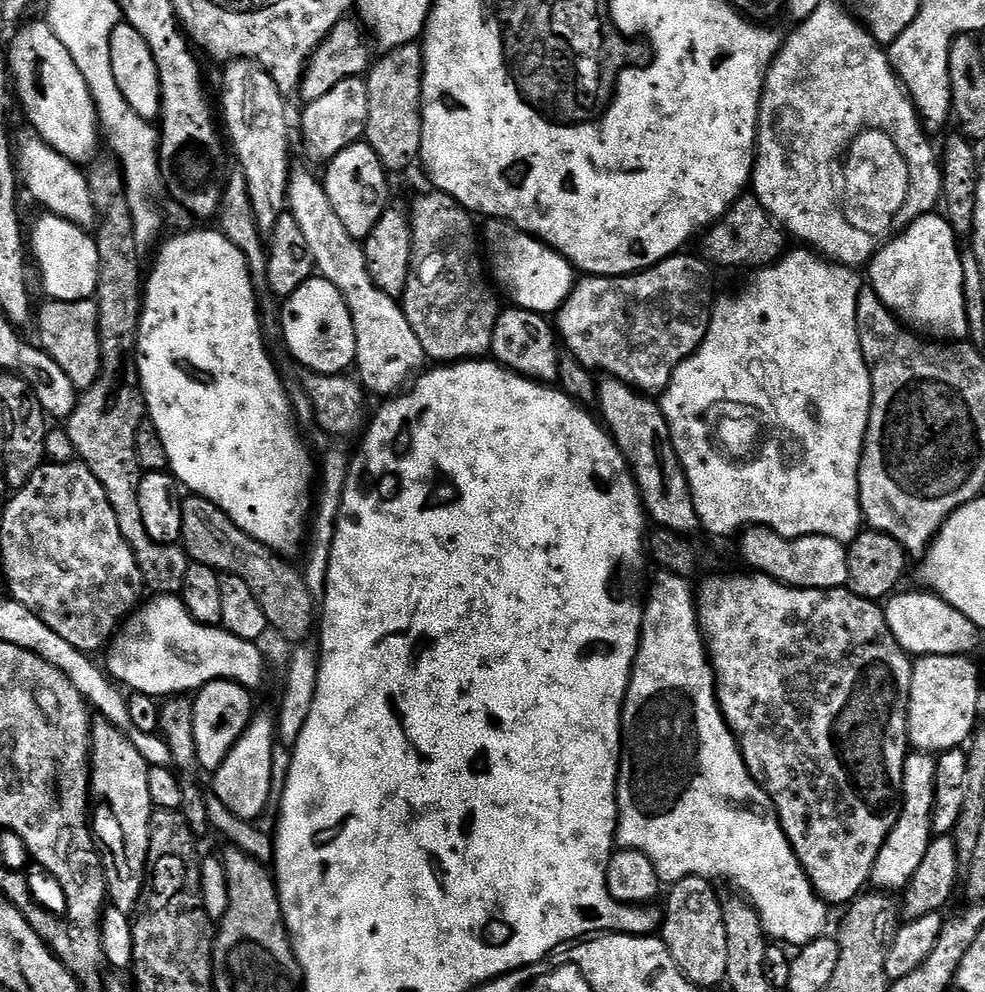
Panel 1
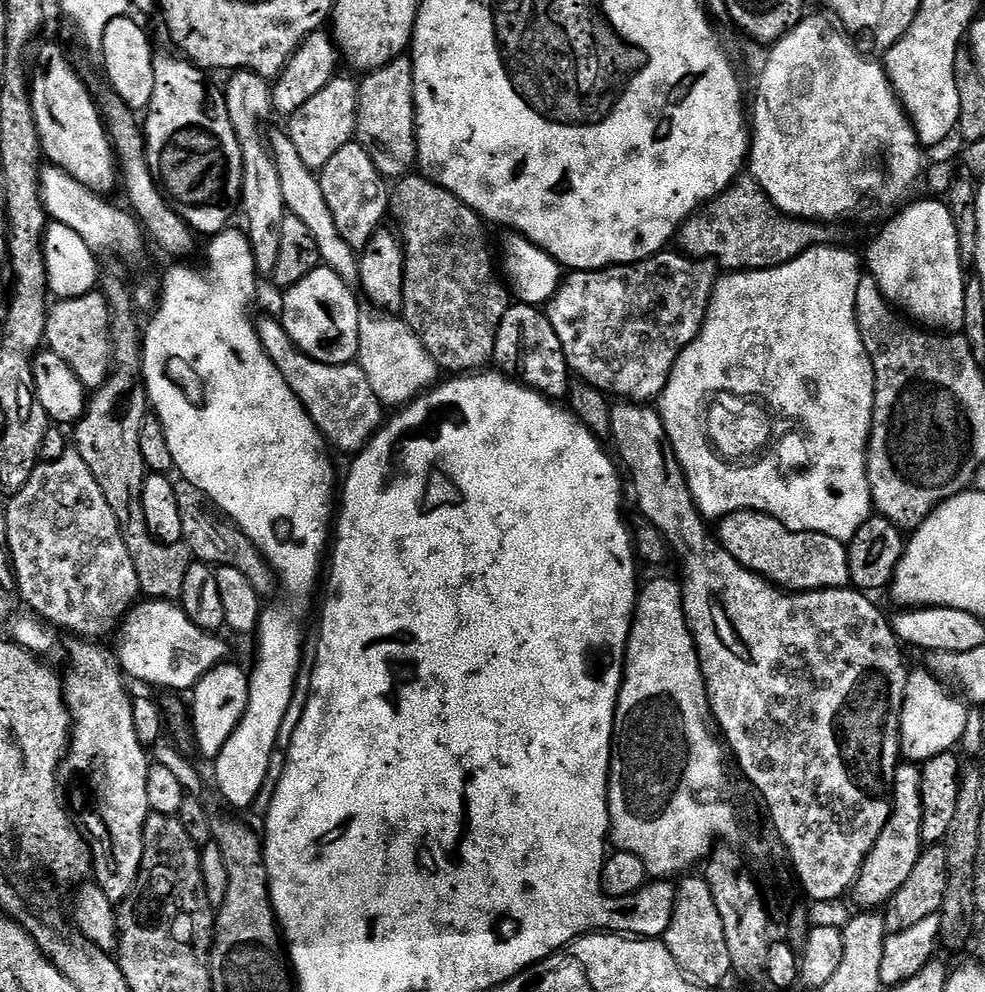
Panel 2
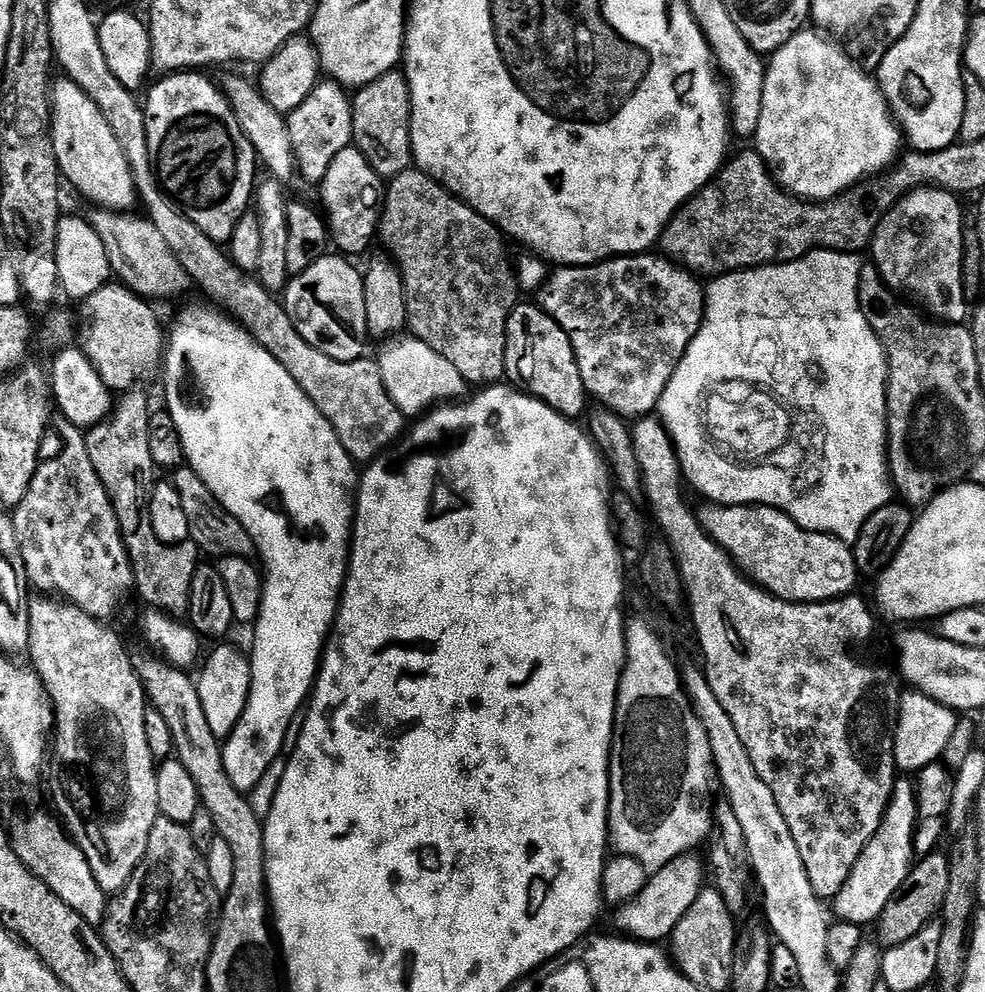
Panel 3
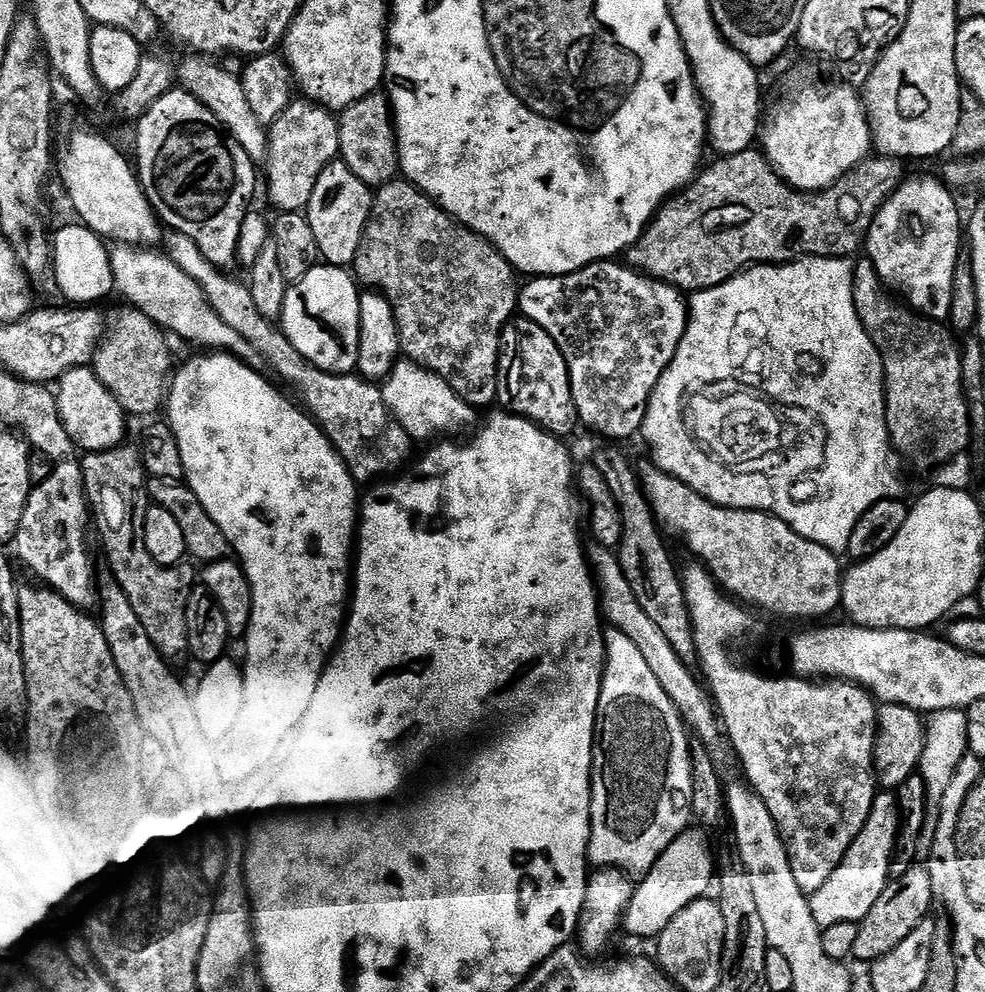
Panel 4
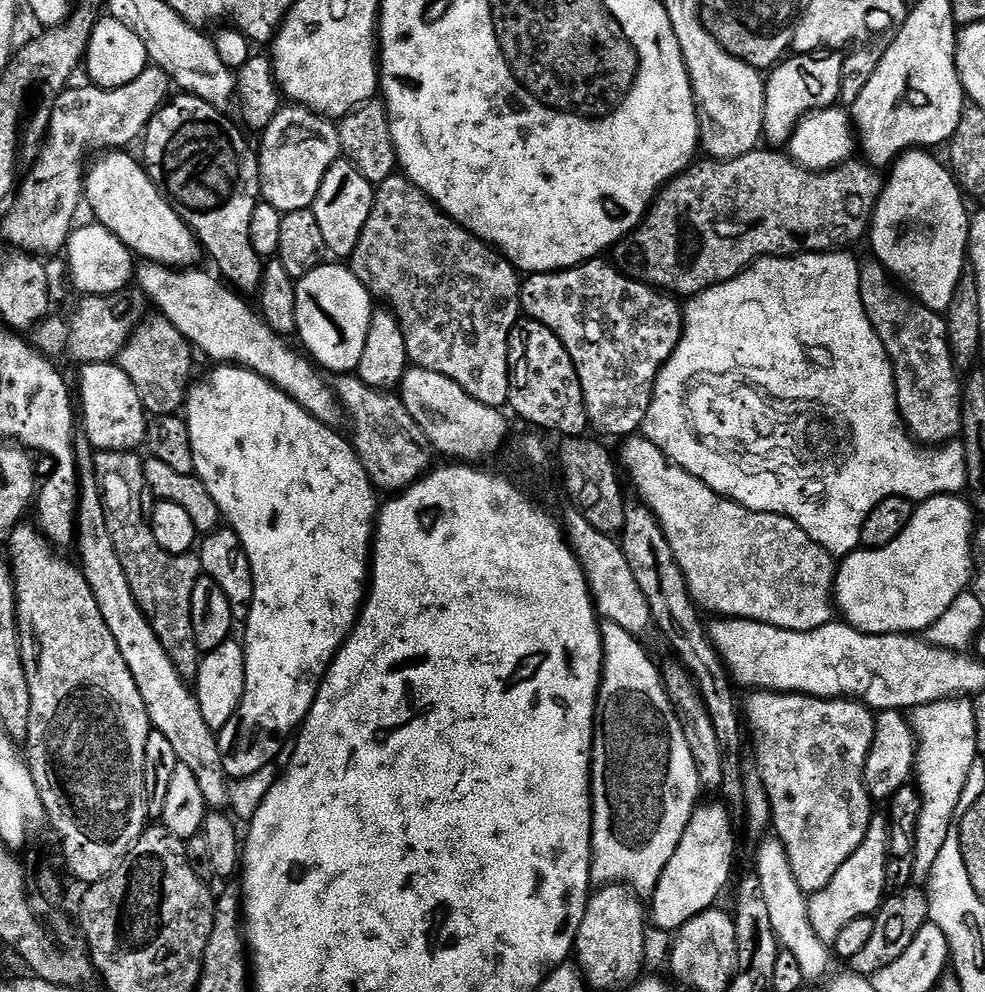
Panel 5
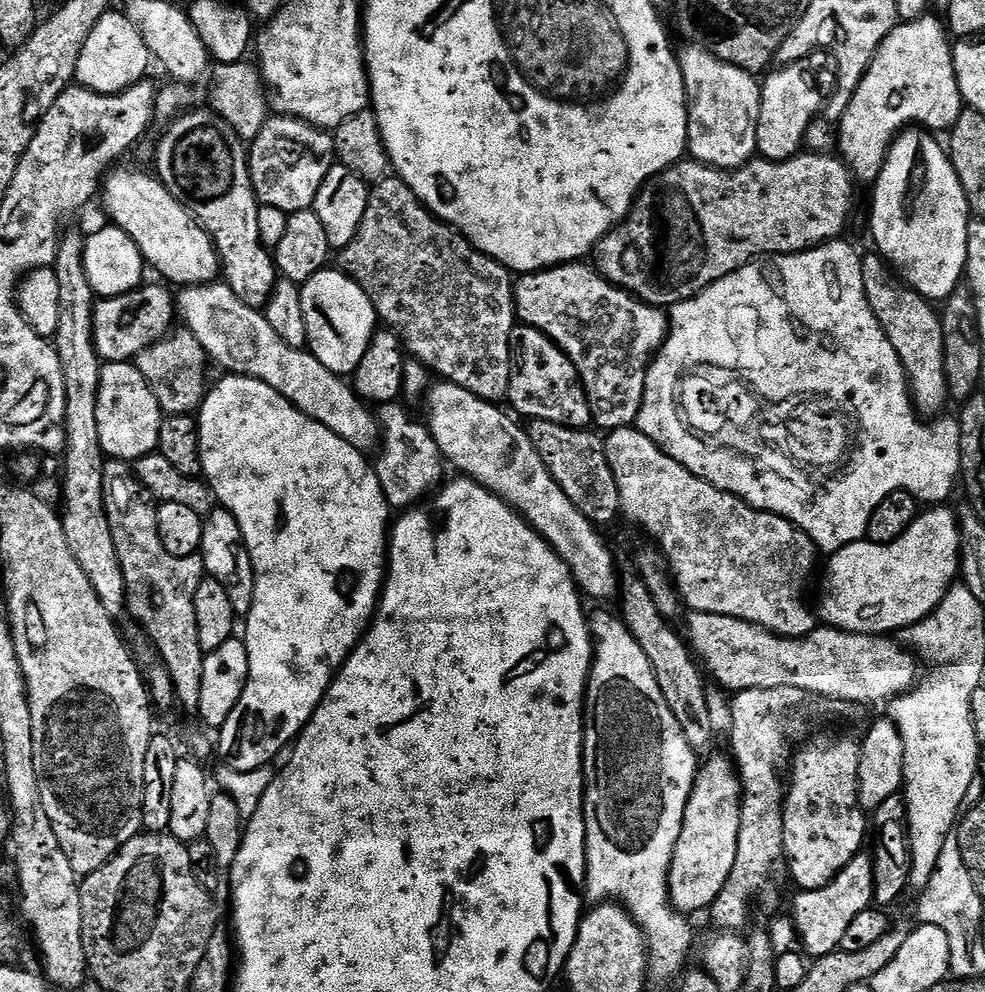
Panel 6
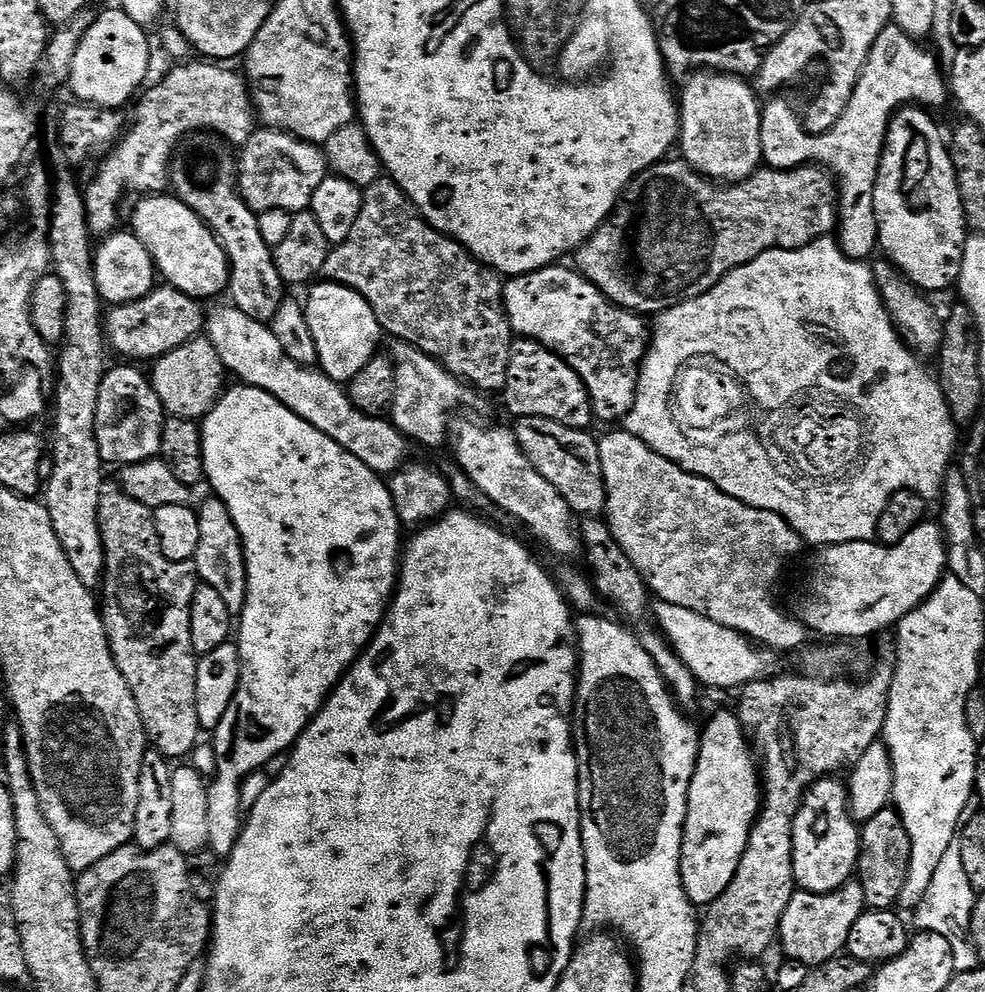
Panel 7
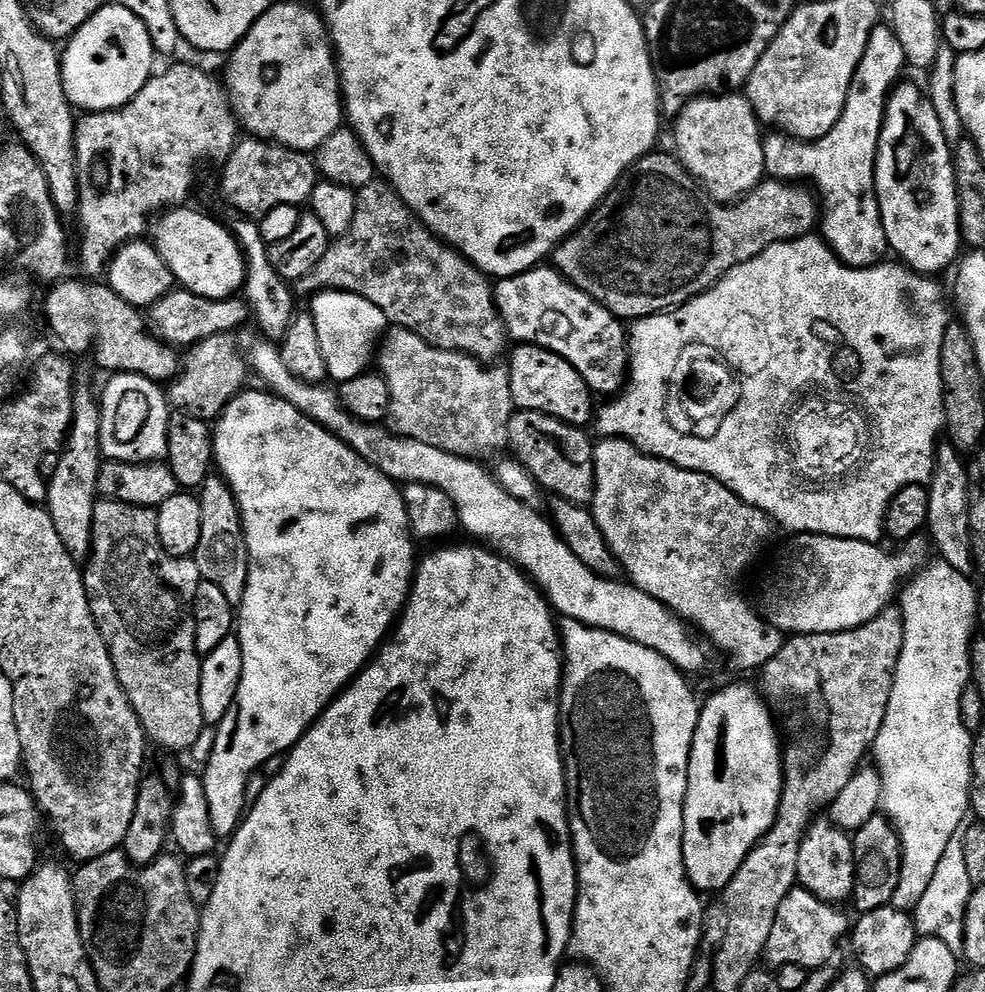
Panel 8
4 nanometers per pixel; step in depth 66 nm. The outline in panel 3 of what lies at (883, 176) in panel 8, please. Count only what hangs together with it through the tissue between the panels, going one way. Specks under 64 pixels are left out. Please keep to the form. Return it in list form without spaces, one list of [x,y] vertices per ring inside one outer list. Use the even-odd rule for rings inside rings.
[[[917,188],[900,197],[880,219],[870,245],[870,260],[881,280],[893,292],[913,296],[908,298],[929,317],[946,324],[964,324],[968,316],[968,304],[964,301],[964,216],[956,200],[959,199],[953,193],[942,188]]]

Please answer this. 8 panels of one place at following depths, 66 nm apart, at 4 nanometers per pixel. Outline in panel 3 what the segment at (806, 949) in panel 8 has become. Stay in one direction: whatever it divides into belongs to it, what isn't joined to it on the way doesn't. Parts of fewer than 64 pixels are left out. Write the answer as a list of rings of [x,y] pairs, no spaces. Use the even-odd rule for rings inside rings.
[[[908,778],[897,779],[892,788],[892,795],[886,801],[884,817],[880,820],[878,830],[868,839],[868,845],[855,857],[856,861],[853,862],[852,868],[850,864],[844,885],[834,898],[837,921],[865,926],[879,920],[882,910],[886,910],[886,902],[894,898],[902,882],[906,882],[906,878],[912,873],[914,863],[912,839],[916,824],[916,789],[913,781]]]

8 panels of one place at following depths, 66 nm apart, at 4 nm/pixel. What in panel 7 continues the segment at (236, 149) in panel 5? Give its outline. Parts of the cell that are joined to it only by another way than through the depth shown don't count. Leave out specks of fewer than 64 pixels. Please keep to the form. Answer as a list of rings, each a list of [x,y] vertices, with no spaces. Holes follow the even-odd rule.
[[[207,130],[185,136],[172,158],[170,188],[176,199],[190,206],[198,218],[207,222],[226,250],[230,266],[226,292],[232,295],[231,307],[255,320],[271,322],[284,302],[286,285],[272,257],[274,249],[262,239],[262,230],[258,230],[257,213],[240,197],[240,188],[236,184],[238,156],[232,148],[223,136]]]

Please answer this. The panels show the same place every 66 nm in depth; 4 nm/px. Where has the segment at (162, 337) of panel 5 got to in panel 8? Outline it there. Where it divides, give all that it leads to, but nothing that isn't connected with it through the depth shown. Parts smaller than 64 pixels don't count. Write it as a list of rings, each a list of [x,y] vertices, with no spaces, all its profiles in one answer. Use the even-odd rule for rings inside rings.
[[[228,334],[211,336],[187,349],[185,356],[188,357],[185,360],[183,357],[175,378],[171,380],[166,388],[169,405],[175,411],[185,412],[199,420],[212,422],[222,415],[226,410],[226,406],[235,396],[239,396],[241,392],[245,391],[247,384],[244,383],[247,382],[248,376],[250,377],[250,365],[242,348],[239,348],[232,339],[233,337]]]

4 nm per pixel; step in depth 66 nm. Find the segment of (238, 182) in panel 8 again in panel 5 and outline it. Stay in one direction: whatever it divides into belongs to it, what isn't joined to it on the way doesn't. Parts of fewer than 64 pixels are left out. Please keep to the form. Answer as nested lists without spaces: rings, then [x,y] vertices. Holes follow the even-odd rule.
[[[284,106],[259,140],[258,183],[263,203],[274,206],[281,214],[311,208],[318,190],[322,190],[326,170],[341,159],[339,127],[309,108]]]

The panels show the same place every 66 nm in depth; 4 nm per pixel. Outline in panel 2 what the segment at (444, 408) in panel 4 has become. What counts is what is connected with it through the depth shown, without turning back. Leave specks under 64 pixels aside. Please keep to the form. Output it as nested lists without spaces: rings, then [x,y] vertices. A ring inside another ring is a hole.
[[[361,313],[356,362],[367,374],[368,385],[381,403],[388,408],[400,408],[437,383],[440,367],[416,332],[401,317],[372,314]]]

